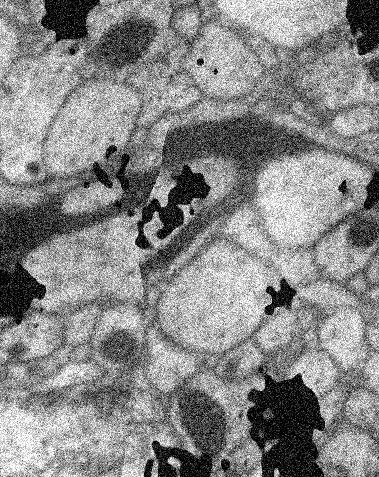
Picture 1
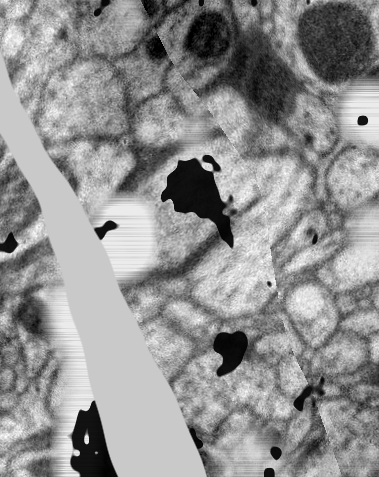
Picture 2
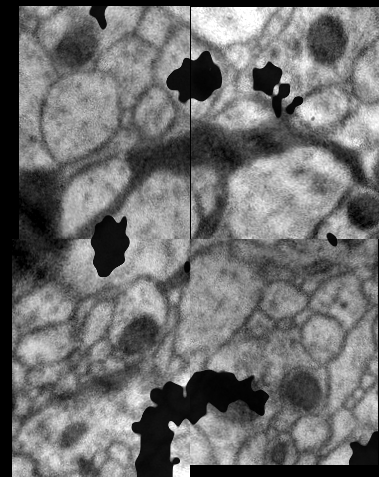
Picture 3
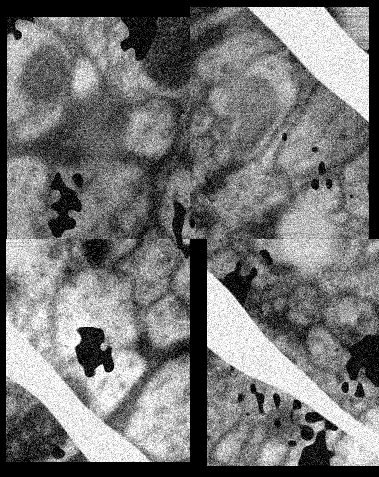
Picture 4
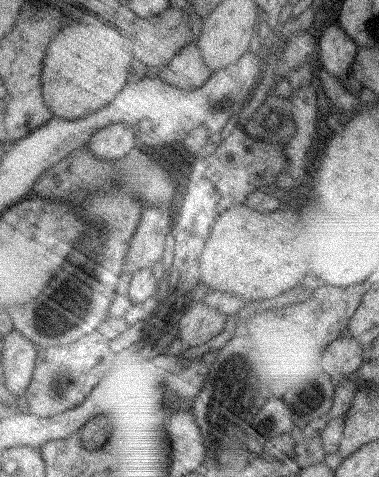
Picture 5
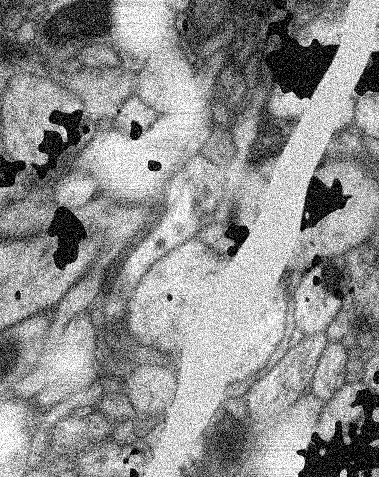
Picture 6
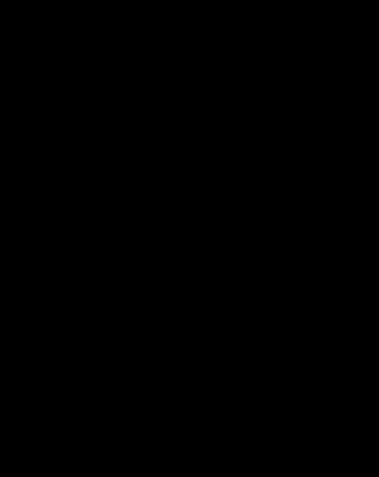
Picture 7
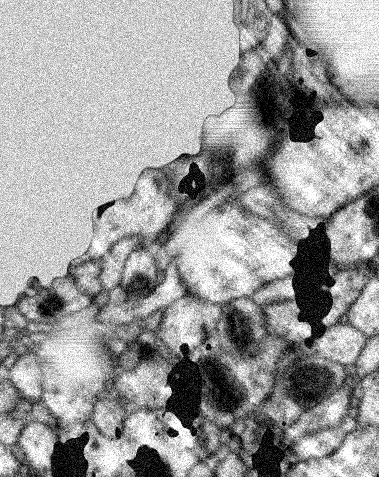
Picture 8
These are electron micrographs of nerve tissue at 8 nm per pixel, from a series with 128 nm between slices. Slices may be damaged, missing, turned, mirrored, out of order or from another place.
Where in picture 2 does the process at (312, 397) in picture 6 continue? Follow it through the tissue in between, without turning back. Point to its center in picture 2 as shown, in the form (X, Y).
(294, 377)

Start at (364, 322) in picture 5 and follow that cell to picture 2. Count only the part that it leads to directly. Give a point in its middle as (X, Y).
(312, 309)

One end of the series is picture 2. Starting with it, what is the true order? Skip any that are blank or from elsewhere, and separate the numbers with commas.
2, 4, 3, 1, 8, 6, 5

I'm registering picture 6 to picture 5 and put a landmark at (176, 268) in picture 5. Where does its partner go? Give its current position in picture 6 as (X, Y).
(114, 311)

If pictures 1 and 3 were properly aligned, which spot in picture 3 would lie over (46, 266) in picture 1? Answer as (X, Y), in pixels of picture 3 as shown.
(68, 254)

